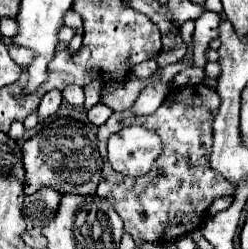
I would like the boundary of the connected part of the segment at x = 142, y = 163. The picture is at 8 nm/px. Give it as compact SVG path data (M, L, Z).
M139 125L125 127L109 139L109 163L123 175L145 175L161 153L161 139Z

